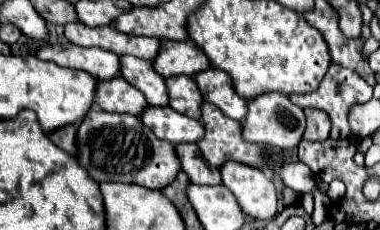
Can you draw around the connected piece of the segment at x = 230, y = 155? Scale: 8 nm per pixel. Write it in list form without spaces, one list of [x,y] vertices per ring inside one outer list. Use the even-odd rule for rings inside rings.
[[[204,103],[202,107],[202,123],[204,123],[204,129],[206,129],[206,135],[204,139],[198,143],[198,147],[202,149],[202,155],[204,159],[214,165],[214,167],[220,167],[222,163],[226,161],[238,161],[238,163],[246,163],[246,165],[252,165],[256,169],[264,169],[268,173],[274,173],[278,169],[282,169],[284,165],[284,151],[278,149],[278,147],[272,147],[272,145],[262,145],[262,143],[248,143],[242,139],[242,123],[240,121],[234,121],[230,117],[226,117],[216,105],[212,103]]]

